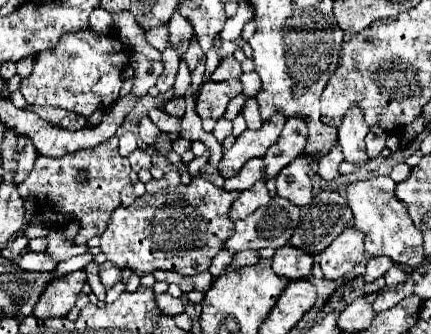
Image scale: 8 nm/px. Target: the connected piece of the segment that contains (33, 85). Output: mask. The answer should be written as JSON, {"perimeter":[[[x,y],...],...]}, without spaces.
{"perimeter":[[[92,27],[60,37],[54,49],[46,49],[34,57],[34,69],[22,79],[20,91],[26,103],[50,105],[90,117],[94,111],[110,107],[120,93],[122,73],[130,65],[132,51],[120,43],[116,33],[98,33]]]}

